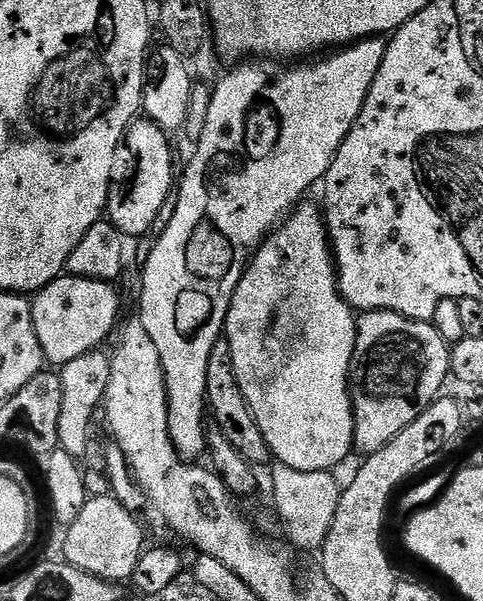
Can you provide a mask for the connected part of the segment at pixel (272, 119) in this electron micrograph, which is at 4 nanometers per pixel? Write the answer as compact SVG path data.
M380 38L360 40L357 44L349 44L323 58L313 59L311 62L300 62L295 66L281 66L276 62L248 62L241 65L237 72L224 76L215 81L216 89L212 92L212 101L208 104L208 113L204 116L204 129L200 132L200 141L196 144L196 153L192 161L184 168L184 177L178 180L178 195L175 197L176 209L164 228L164 233L156 240L148 261L144 264L144 285L140 288L140 324L148 335L147 343L158 350L160 365L164 371L164 385L168 391L168 433L172 444L178 450L184 448L203 449L206 444L206 366L210 366L210 354L214 350L214 342L222 338L226 328L228 311L232 305L232 295L236 292L238 282L244 276L244 269L249 260L255 256L260 245L268 239L270 233L297 207L300 196L308 192L312 183L323 181L328 167L336 157L340 143L350 134L354 122L364 105L366 94L374 82L374 74L378 74L378 66L384 57L385 41Z

